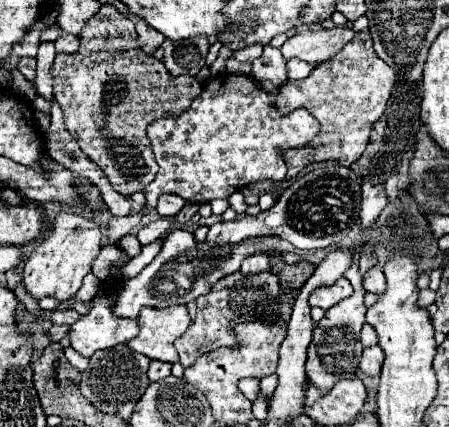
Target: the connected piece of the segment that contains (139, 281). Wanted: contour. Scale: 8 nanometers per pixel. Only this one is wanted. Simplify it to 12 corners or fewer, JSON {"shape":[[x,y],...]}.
{"shape":[[176,228],[124,280],[114,314],[188,304],[282,238],[198,242]]}

